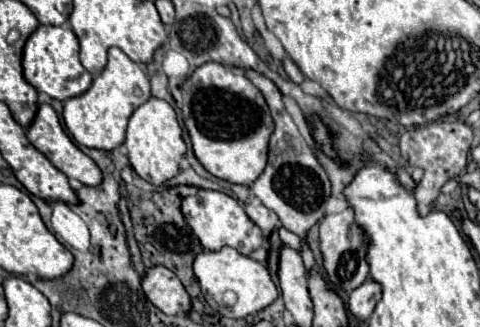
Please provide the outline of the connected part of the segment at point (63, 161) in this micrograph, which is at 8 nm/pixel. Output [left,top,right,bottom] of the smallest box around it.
[27,103,101,185]

